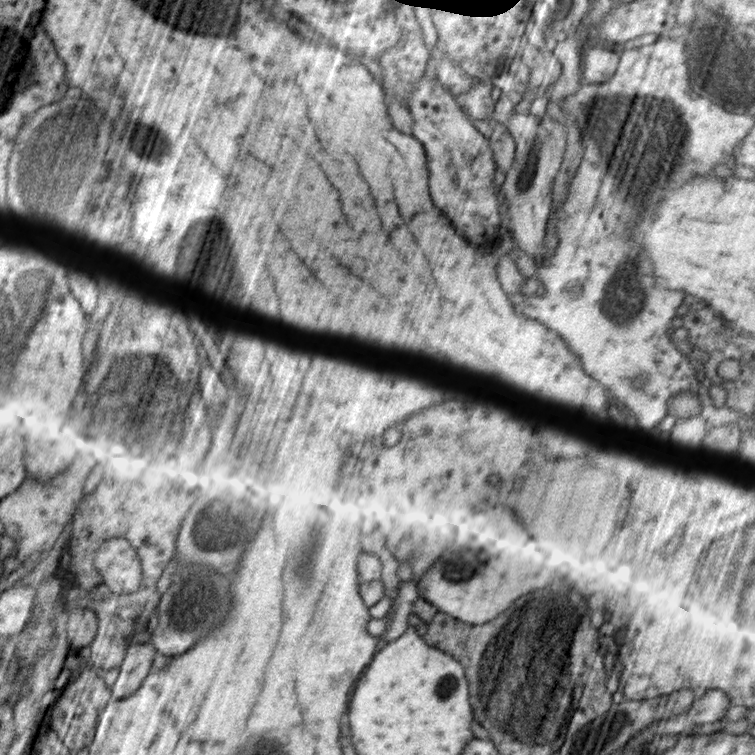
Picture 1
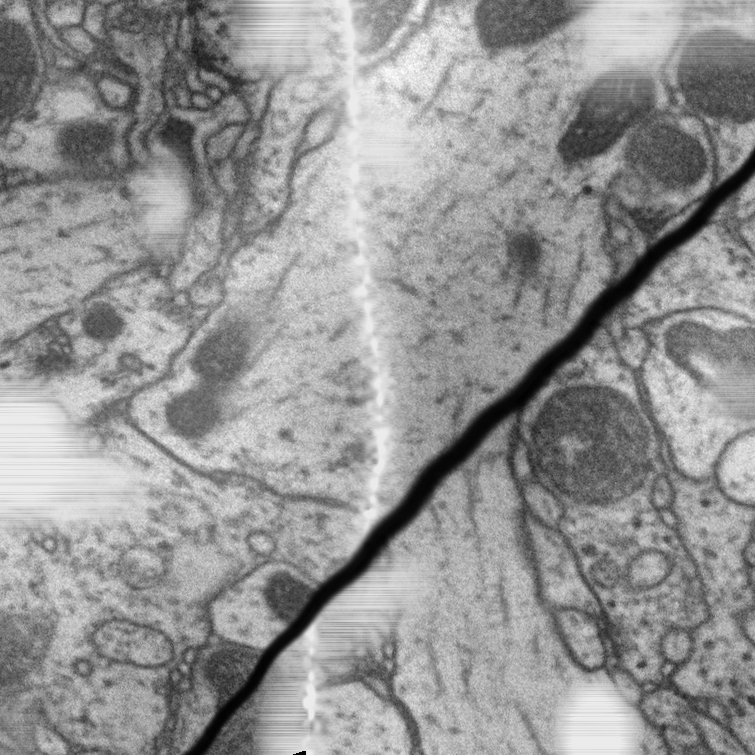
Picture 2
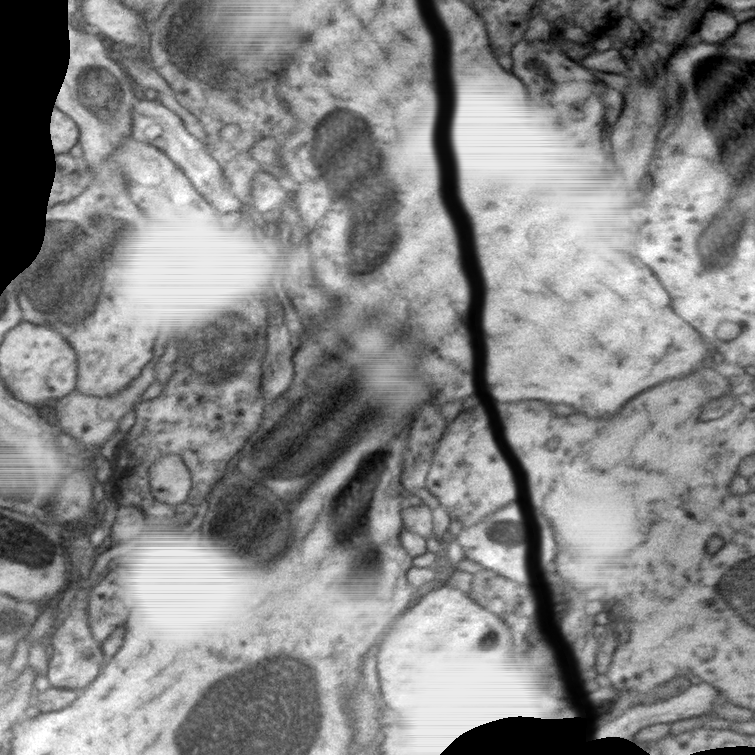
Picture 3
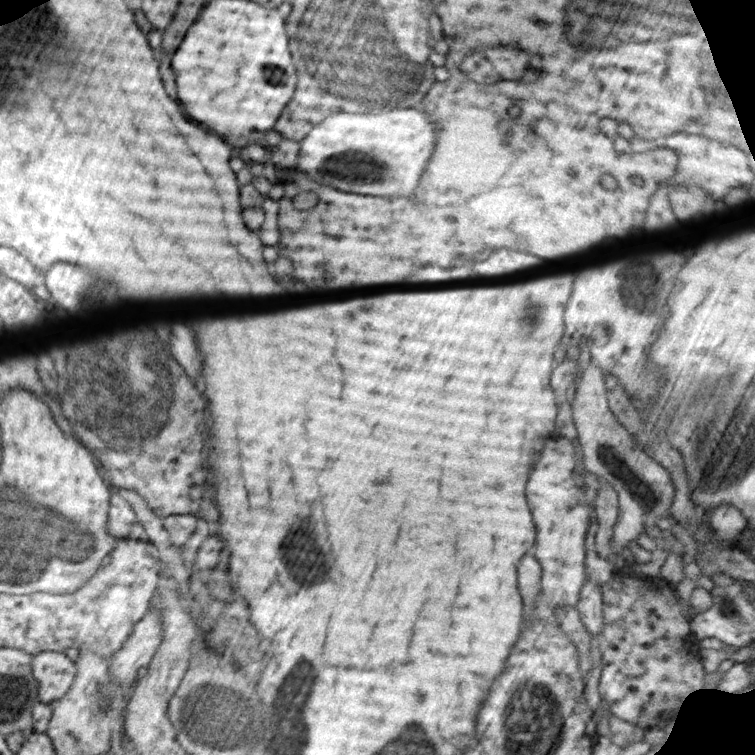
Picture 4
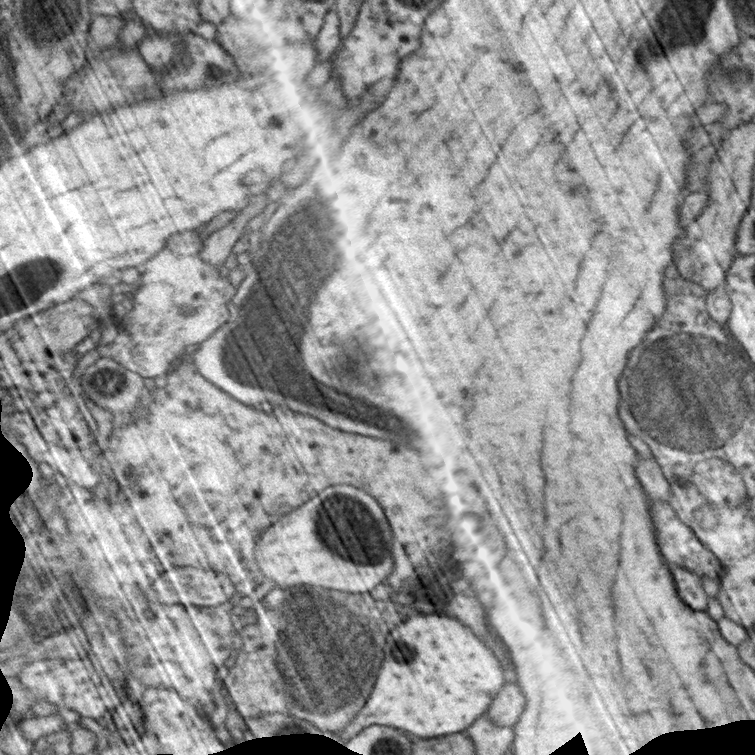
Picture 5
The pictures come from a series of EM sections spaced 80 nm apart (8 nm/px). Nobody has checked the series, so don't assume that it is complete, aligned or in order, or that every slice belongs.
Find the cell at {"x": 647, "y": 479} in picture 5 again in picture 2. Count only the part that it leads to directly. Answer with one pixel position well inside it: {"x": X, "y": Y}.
{"x": 546, "y": 509}

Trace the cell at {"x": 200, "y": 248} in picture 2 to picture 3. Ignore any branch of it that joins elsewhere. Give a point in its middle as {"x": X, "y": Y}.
{"x": 634, "y": 134}

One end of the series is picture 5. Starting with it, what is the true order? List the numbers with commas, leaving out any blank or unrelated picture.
5, 2, 4, 1, 3

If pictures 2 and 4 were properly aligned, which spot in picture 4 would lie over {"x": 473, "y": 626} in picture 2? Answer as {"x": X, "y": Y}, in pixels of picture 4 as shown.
{"x": 172, "y": 246}

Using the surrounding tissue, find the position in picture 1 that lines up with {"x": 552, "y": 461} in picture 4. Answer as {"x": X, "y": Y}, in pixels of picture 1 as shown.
{"x": 469, "y": 215}

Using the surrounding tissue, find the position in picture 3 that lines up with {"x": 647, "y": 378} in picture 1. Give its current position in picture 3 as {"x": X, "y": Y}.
{"x": 734, "y": 329}

